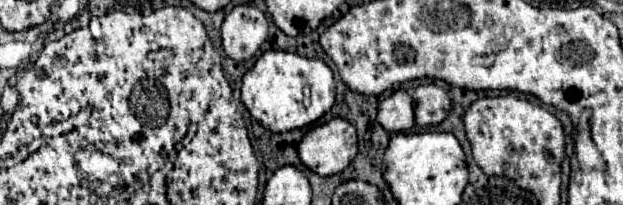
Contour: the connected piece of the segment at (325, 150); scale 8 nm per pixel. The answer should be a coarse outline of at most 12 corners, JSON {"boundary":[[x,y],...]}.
{"boundary":[[340,117],[308,131],[300,161],[322,177],[354,161],[356,129]]}

